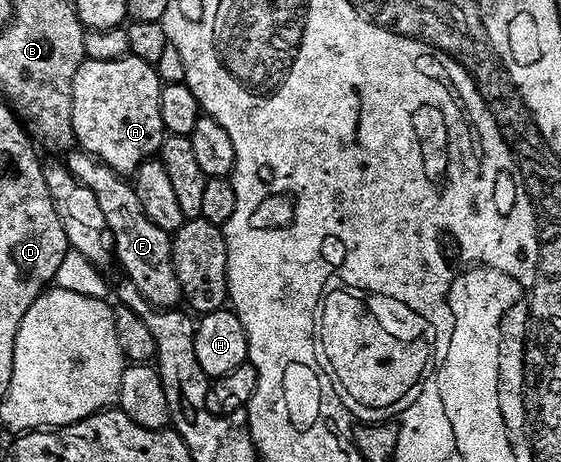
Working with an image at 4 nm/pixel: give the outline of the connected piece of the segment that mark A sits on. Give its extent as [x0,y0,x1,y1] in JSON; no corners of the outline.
[71,54,167,176]

